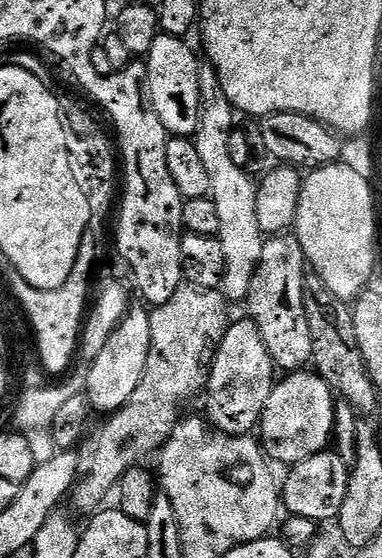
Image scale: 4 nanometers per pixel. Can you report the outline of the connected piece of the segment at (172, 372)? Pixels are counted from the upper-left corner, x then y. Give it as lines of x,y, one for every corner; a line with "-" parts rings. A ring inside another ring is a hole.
188,282
182,283
181,287
177,289
176,294
172,296
165,304
158,304
156,307
150,311
149,317
151,318
151,350
149,351
149,357
147,358
147,370
143,374
143,382
139,382
139,386
135,390
135,394
131,394
131,398
123,405
121,409
117,412
112,413
108,417
109,422
102,428
101,433
97,436
97,449
93,452
93,461
88,461
87,472
89,468
89,474
85,475
78,481
76,488
71,494
71,498
74,504
77,506
78,510
81,512
89,512
88,514
93,514
102,507
101,504
109,496
109,491
116,489
120,485
123,474
127,474
127,470
138,467
142,463
141,460
144,456
149,456
152,454
160,453
161,449
165,447
165,444
171,438
171,434
175,430
175,426
183,418
183,413
185,407
196,398
197,395
204,393
206,391
207,385
209,383
209,373
213,370
213,359
217,356
217,351
219,346
223,342
223,338
229,330
231,323
231,315
229,316
229,308
231,308
230,301
225,299
225,293
221,290
214,290
211,288
201,288
198,284
190,284

